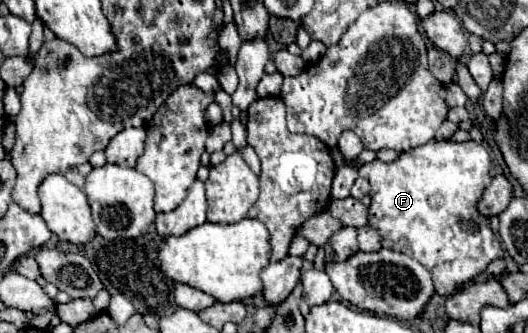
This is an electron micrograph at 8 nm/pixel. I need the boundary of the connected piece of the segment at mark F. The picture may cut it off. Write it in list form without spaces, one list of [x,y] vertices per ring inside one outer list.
[[[429,141],[401,153],[393,163],[381,163],[379,159],[365,163],[359,169],[359,175],[371,183],[369,225],[379,229],[383,247],[405,253],[429,269],[437,295],[455,293],[463,283],[477,279],[487,269],[489,261],[503,259],[501,243],[489,229],[489,219],[477,211],[477,201],[481,199],[483,189],[491,183],[491,159],[483,145],[475,141]]]

